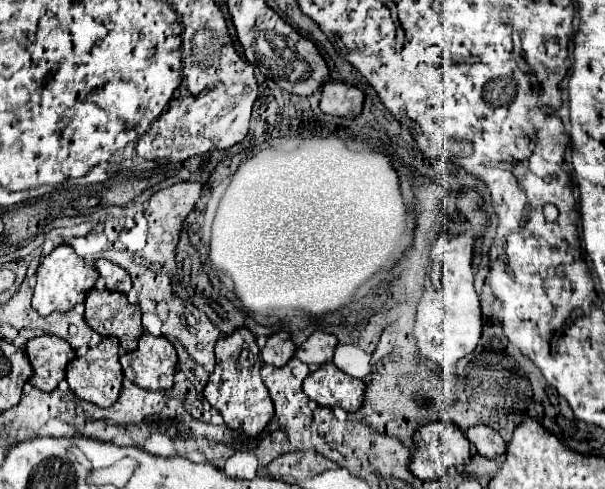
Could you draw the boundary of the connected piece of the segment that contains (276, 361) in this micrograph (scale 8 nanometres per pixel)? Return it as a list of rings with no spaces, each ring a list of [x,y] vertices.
[[[278,331],[268,337],[264,349],[262,349],[262,359],[266,365],[272,367],[284,367],[296,353],[296,345],[290,339],[290,333]]]

